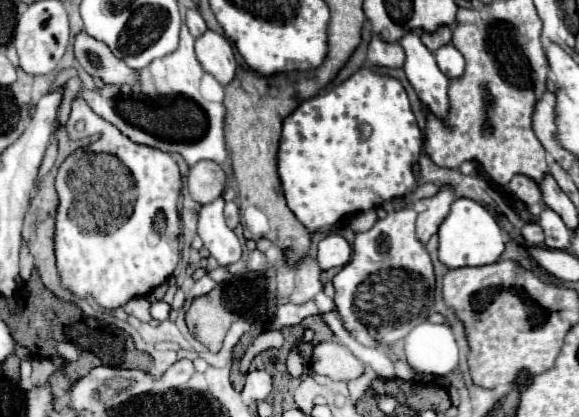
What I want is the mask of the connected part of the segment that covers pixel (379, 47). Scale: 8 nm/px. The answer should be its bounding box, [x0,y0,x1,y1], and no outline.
[368,36,404,68]

